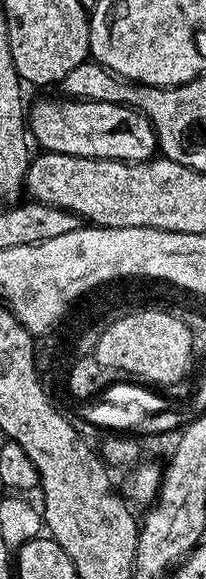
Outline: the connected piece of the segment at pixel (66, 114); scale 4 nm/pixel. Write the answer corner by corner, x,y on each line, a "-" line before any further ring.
59,99
38,101
33,108
31,105
26,116
31,139
35,143
37,140
43,151
99,160
125,160
128,164
150,160
157,155
156,132
136,109
126,104

